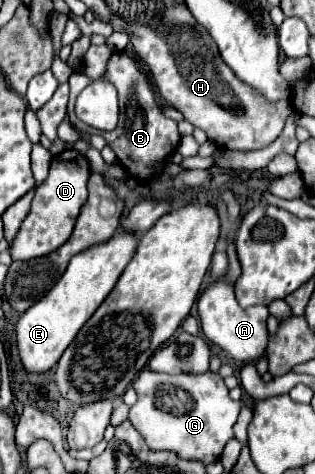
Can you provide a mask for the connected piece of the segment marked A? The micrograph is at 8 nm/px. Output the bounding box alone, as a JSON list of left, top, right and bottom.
[197,278,269,362]

